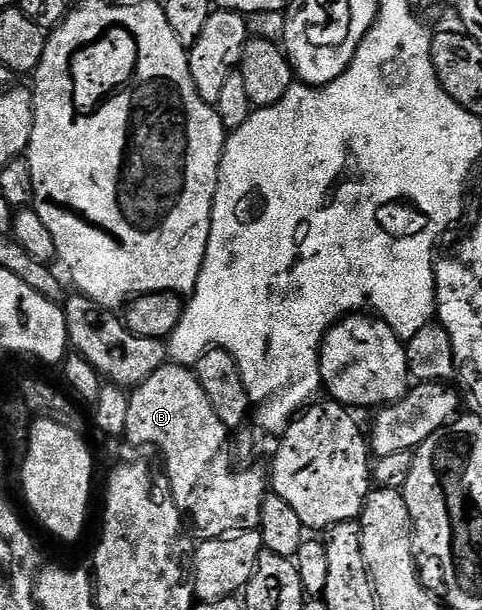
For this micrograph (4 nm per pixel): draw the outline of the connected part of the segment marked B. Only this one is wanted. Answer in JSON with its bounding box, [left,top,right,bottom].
[124,362,267,540]

